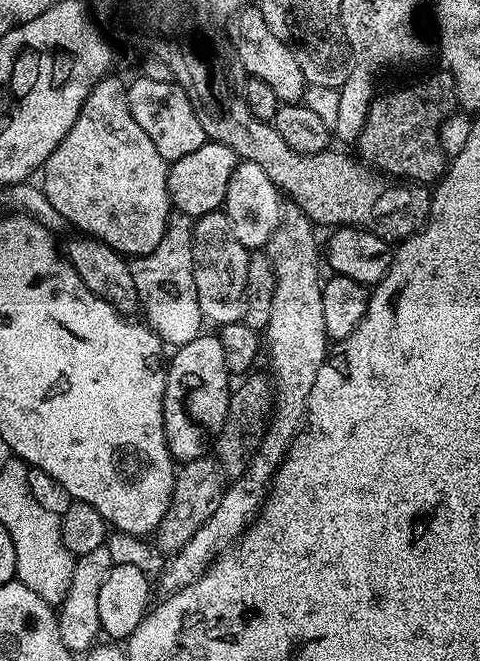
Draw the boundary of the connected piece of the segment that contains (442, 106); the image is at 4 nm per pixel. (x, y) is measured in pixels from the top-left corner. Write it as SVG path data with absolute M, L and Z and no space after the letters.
M446 70L439 71L429 80L396 88L385 96L377 95L368 105L366 120L354 141L354 147L360 151L359 159L365 165L379 170L385 177L403 178L424 186L439 181L443 176L446 156L444 160L440 127L452 111L457 111L458 105L452 75Z

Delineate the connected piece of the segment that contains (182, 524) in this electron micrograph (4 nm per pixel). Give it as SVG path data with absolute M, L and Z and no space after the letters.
M211 455L199 456L196 460L185 460L179 465L172 491L172 501L166 510L162 522L156 527L154 541L164 554L182 550L194 534L218 510L218 502L222 502L222 494L226 487L226 477L220 470L219 464Z

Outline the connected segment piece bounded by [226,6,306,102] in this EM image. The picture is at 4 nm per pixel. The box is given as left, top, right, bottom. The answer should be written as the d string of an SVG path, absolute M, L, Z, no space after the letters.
M245 6L227 17L228 40L236 47L236 56L240 59L242 67L248 71L247 75L253 80L266 82L270 90L276 95L277 101L296 102L304 95L306 81L304 69L300 61L290 49L274 34L270 34L270 26L266 26L266 18L262 18L262 10L259 6Z

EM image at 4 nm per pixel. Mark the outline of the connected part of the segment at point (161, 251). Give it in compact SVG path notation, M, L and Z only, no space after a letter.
M169 215L168 229L155 252L131 261L134 286L138 286L140 308L145 316L143 319L168 346L190 342L202 332L202 317L195 293L194 277L191 274L193 223L191 216Z

